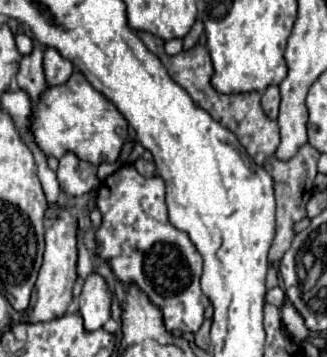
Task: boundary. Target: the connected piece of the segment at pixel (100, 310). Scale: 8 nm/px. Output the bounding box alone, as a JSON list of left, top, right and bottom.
[79,272,111,330]

